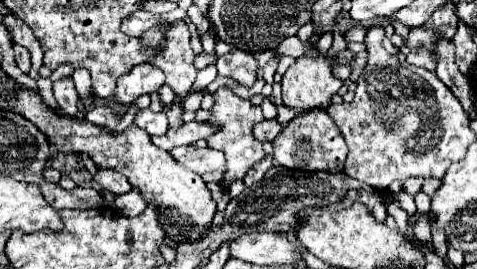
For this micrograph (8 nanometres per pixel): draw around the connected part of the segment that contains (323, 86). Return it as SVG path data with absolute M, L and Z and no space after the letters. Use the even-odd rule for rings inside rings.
M300 57L284 75L282 99L286 107L300 113L326 109L340 87L342 81L332 75L328 57Z

